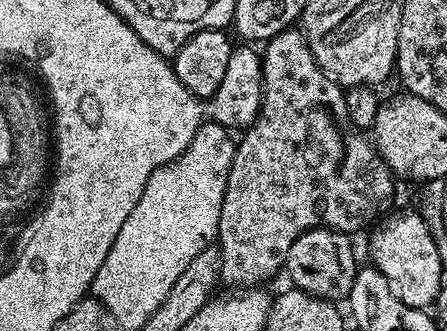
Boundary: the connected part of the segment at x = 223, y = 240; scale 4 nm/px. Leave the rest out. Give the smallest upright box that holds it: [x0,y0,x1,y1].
[217,30,397,289]

